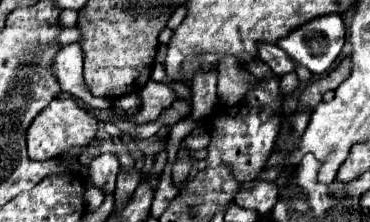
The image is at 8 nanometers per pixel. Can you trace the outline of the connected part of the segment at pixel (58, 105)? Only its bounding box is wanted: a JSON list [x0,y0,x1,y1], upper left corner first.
[27,98,99,160]

